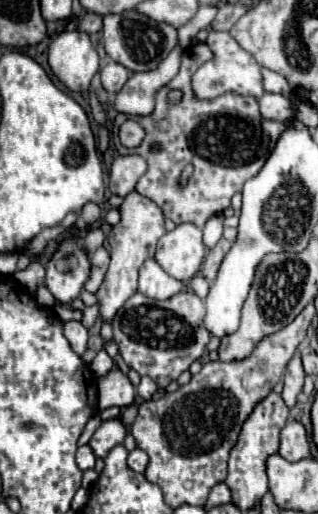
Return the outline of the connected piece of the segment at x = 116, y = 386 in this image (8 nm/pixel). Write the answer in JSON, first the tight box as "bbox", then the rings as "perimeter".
{"bbox":[99,369,135,409],"perimeter":[[[111,369],[111,375],[99,379],[99,409],[107,407],[129,407],[135,401],[135,387],[127,375],[119,369]]]}

